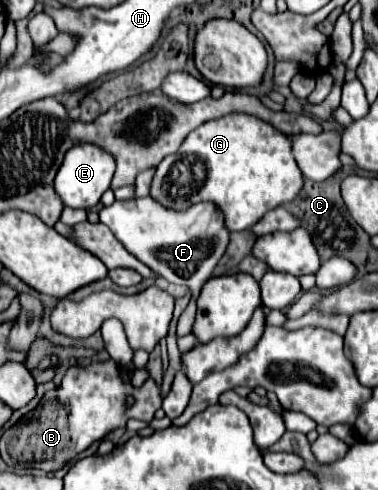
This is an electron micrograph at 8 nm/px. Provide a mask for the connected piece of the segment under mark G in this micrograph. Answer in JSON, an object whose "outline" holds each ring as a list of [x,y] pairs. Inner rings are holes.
{"outline":[[[230,114],[230,118],[218,118],[202,124],[198,130],[190,132],[186,144],[172,156],[166,156],[152,178],[150,196],[174,210],[188,210],[198,202],[212,202],[224,214],[224,226],[228,232],[242,232],[254,226],[266,212],[274,210],[280,204],[286,204],[298,196],[304,178],[294,162],[290,140],[286,134],[278,134],[272,126],[266,126],[260,118],[250,118],[248,114]]]}

